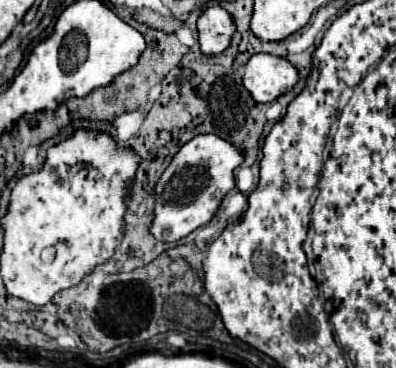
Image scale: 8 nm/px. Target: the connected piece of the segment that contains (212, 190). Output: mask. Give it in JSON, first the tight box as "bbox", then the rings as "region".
{"bbox":[151,134,245,242],"region":[[[205,134],[195,136],[185,144],[171,160],[171,166],[163,172],[155,186],[155,220],[151,234],[161,242],[177,242],[191,234],[195,228],[205,226],[217,214],[225,194],[235,188],[233,170],[241,166],[245,152],[221,136]]]}

